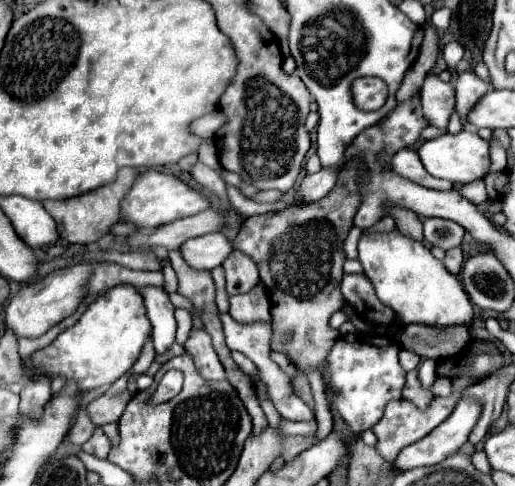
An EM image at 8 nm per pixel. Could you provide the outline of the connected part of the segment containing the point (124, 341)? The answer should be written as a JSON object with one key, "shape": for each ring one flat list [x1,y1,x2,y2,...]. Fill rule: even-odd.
{"shape":[[130,284,114,286,92,302,74,326,66,328,50,346,38,350,26,362,34,364,38,370,46,370,52,376,64,374,68,380,76,380,78,388,86,392,112,384,124,372,128,372,138,360,144,344,150,340,150,334,152,326,146,318,140,292]]}

